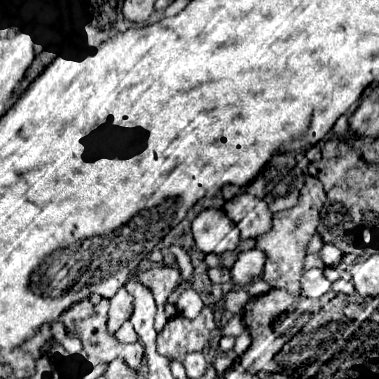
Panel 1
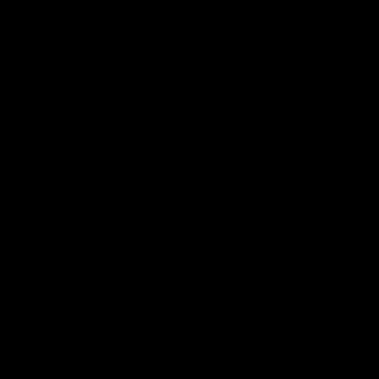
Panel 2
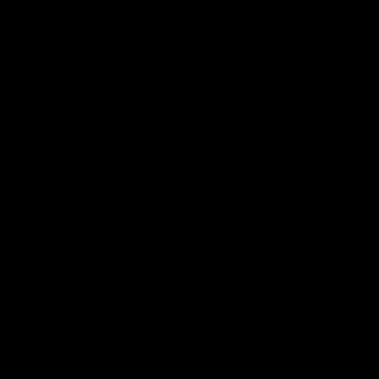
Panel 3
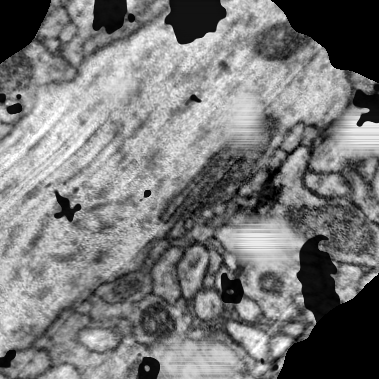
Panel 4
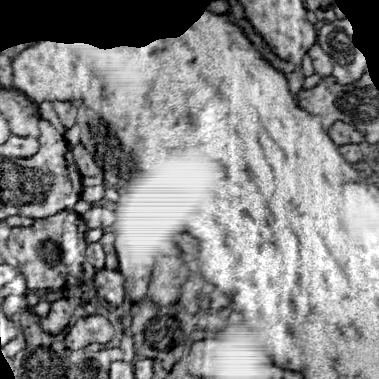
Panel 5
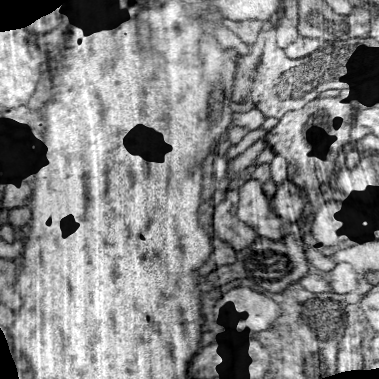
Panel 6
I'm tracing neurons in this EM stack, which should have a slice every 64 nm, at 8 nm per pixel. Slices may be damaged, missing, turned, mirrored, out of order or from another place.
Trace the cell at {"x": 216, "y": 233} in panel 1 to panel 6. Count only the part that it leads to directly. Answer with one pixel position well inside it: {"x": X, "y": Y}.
{"x": 254, "y": 208}

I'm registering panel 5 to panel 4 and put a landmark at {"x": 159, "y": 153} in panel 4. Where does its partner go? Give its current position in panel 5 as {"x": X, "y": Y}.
{"x": 200, "y": 149}

